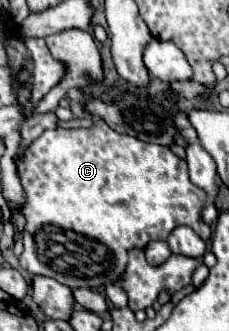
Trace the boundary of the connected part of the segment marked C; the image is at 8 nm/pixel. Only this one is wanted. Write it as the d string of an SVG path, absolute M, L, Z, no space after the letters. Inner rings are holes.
M95 120L95 124L91 128L55 128L55 130L47 130L41 138L37 138L25 152L23 160L21 160L21 166L19 166L19 180L25 188L25 194L27 194L27 204L23 208L23 216L25 216L25 230L23 230L23 254L21 254L21 266L25 270L29 270L31 274L37 274L37 276L49 276L49 278L55 278L57 282L69 286L69 288L101 288L101 286L107 286L107 284L115 284L117 280L121 280L121 276L125 274L125 268L127 268L127 252L133 250L133 248L139 248L139 250L145 250L145 246L153 240L165 240L177 226L191 226L195 230L195 234L199 234L205 242L211 238L211 228L201 222L201 212L203 212L203 206L207 204L207 194L193 186L191 180L189 180L189 172L187 172L187 162L177 158L167 146L157 146L157 144L147 144L147 142L141 142L133 136L127 136L127 134L119 134L115 132L113 128L109 128L105 124L105 120ZM45 226L57 226L61 228L63 232L73 232L75 236L83 238L85 244L79 244L77 238L75 238L75 244L85 248L85 250L75 250L75 252L67 252L65 250L65 244L61 252L53 252L53 242L45 242L43 238L39 238L39 232L45 228Z

